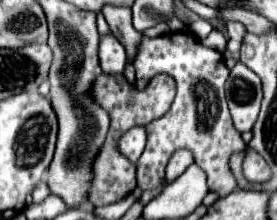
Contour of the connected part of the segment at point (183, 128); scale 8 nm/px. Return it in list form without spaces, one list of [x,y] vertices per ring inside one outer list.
[[[170,32],[158,38],[142,38],[138,56],[134,60],[136,87],[145,87],[152,76],[170,74],[178,84],[178,94],[170,110],[146,124],[146,148],[136,166],[138,186],[142,190],[154,188],[164,178],[164,168],[178,148],[188,148],[194,152],[196,164],[208,176],[208,188],[220,196],[230,194],[236,188],[234,178],[228,170],[228,158],[232,152],[244,152],[244,140],[230,120],[230,112],[224,96],[224,82],[228,78],[228,68],[218,50],[202,46],[190,32]]]

